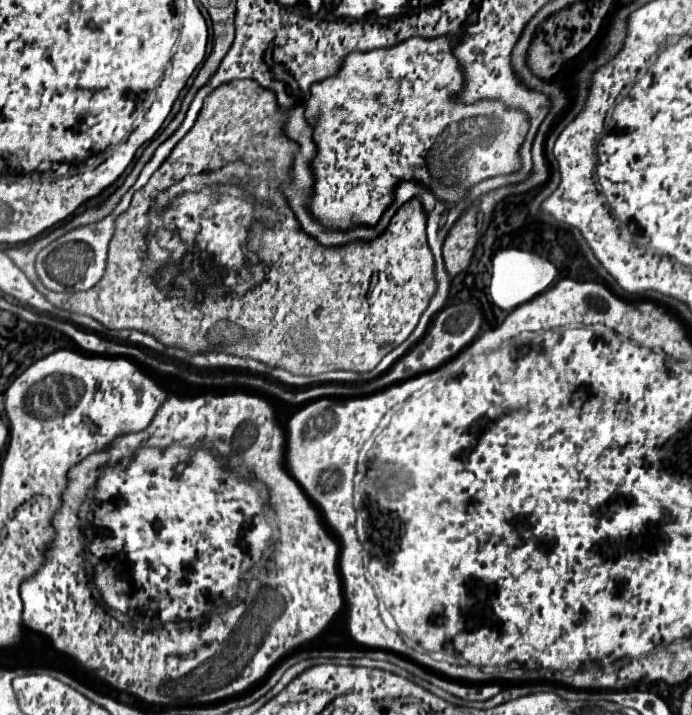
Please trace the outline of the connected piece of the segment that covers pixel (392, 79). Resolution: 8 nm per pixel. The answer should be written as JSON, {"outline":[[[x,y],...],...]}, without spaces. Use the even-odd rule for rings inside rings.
{"outline":[[[414,36],[401,43],[391,47],[391,49],[375,49],[369,53],[351,53],[341,71],[335,77],[329,77],[321,83],[315,83],[311,87],[311,99],[307,101],[307,111],[305,117],[309,119],[309,123],[313,123],[315,133],[313,139],[317,143],[317,157],[313,159],[313,175],[315,175],[315,193],[309,199],[309,209],[311,213],[327,227],[337,227],[337,229],[349,229],[353,225],[375,225],[381,217],[381,213],[391,205],[393,201],[393,187],[403,181],[403,179],[417,179],[423,185],[429,185],[437,197],[453,203],[459,197],[463,197],[463,193],[483,181],[485,177],[493,177],[493,175],[501,175],[501,173],[513,173],[521,167],[519,163],[519,147],[527,135],[529,129],[529,121],[527,115],[523,111],[515,111],[515,109],[507,109],[501,103],[495,101],[479,101],[473,105],[465,105],[465,103],[457,103],[455,95],[461,91],[461,83],[463,83],[463,75],[459,69],[457,59],[453,57],[451,51],[451,41],[449,37],[438,37],[435,39],[423,39],[423,37]]]}

